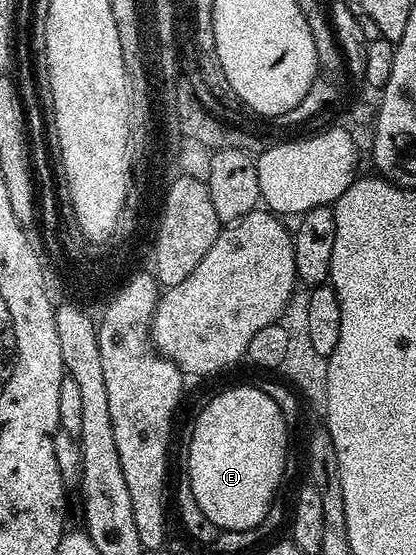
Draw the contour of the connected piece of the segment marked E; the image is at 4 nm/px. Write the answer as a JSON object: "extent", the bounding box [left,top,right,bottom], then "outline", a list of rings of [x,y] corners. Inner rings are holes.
{"extent":[186,385,288,531],"outline":[[[259,385],[232,386],[201,408],[188,442],[186,485],[221,531],[253,529],[266,516],[284,478],[288,430],[278,404]]]}

